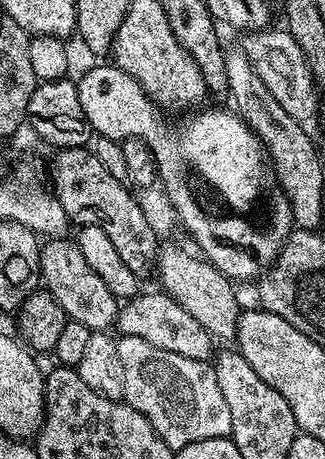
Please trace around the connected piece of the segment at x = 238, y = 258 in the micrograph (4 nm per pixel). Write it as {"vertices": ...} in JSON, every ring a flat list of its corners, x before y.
{"vertices":[[94,67,83,73,77,85,80,105,84,105,84,117,88,117,91,132,104,139,119,141,140,137,149,145,154,154,154,164,158,167,160,187,162,183,179,221,194,238,195,245,199,247,197,250,206,262,220,269,220,273,224,273,231,281,253,280,263,268,273,263,280,250,280,235,268,237,268,233,264,233,264,223,244,221,244,217,250,215,250,203,256,195,258,155,264,148,254,135,254,130,237,113,233,110,202,111,176,129,166,123,167,116,147,97,141,85,119,67]]}

